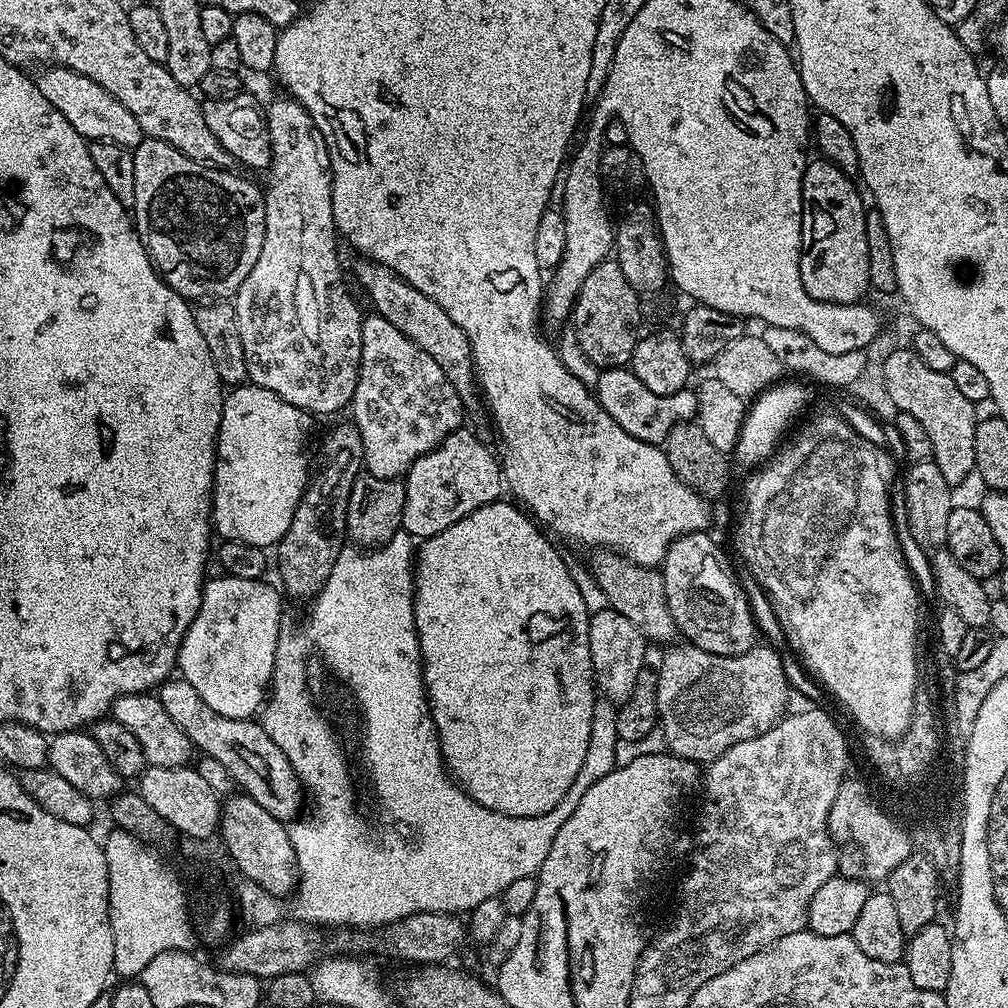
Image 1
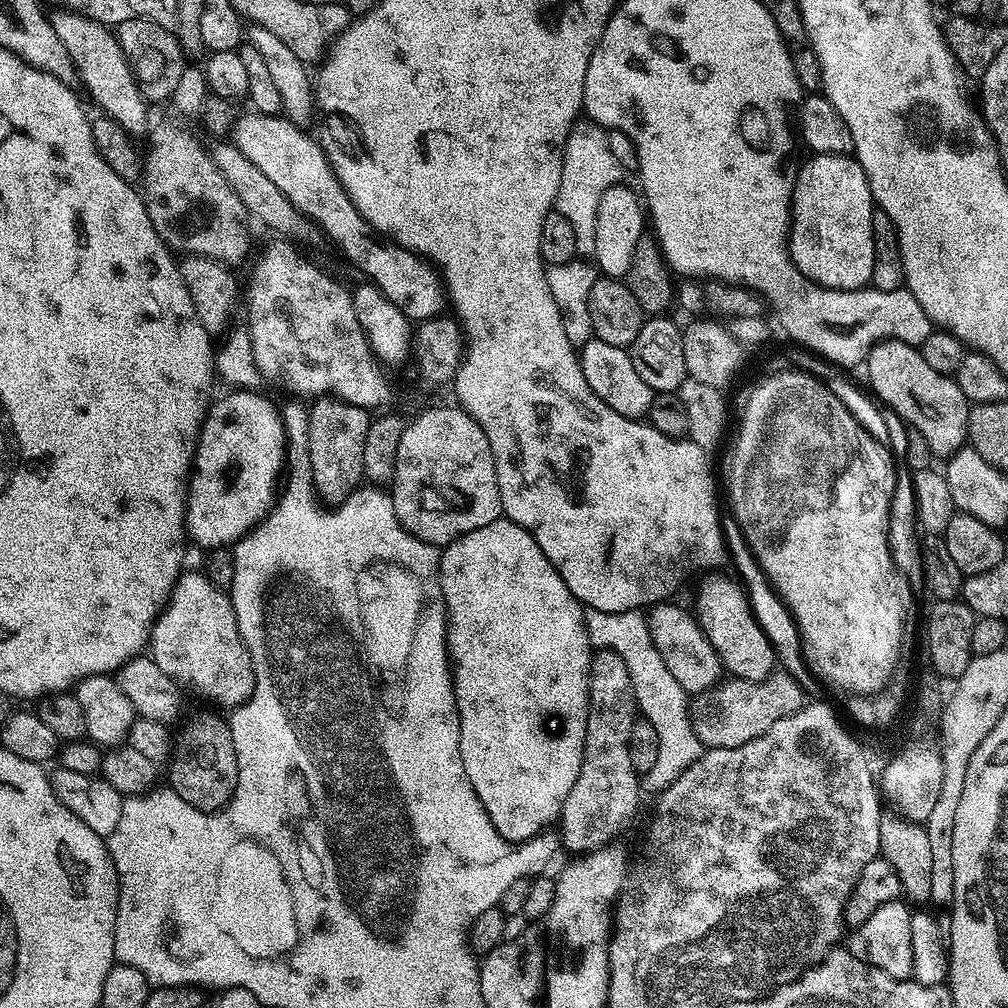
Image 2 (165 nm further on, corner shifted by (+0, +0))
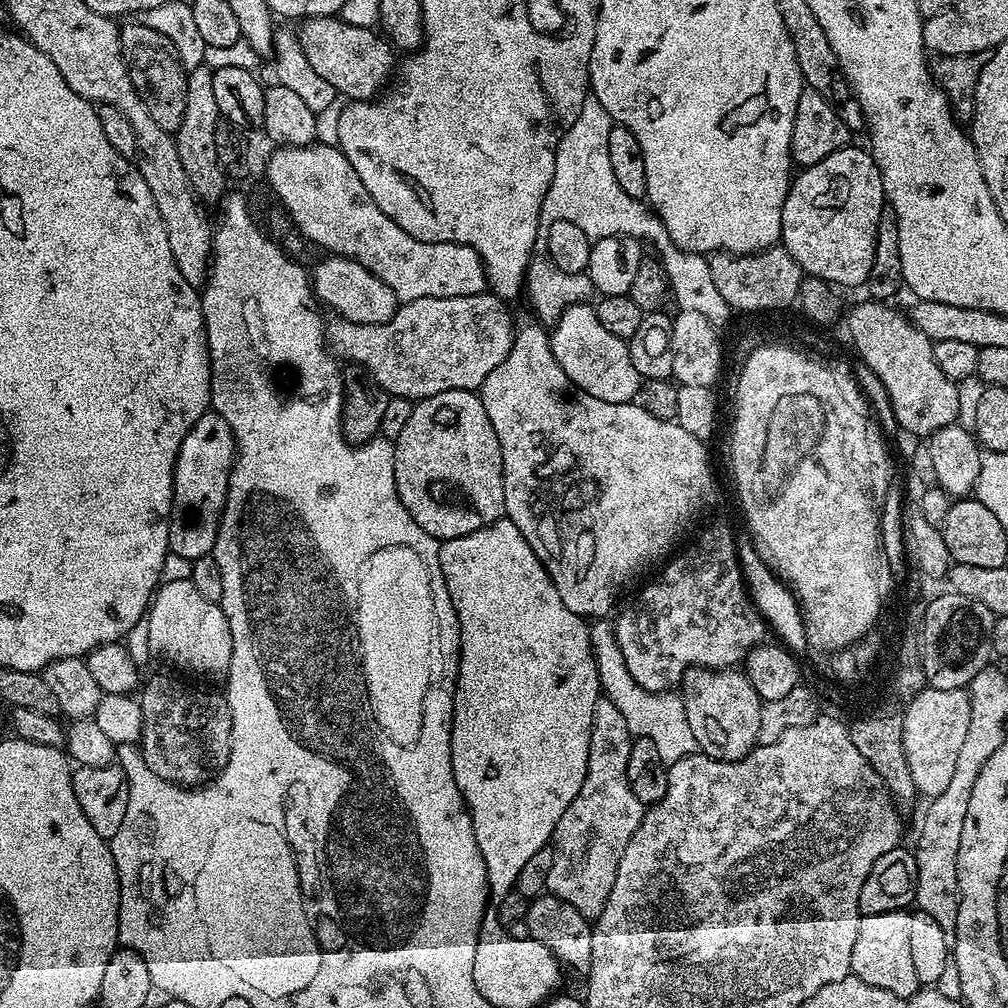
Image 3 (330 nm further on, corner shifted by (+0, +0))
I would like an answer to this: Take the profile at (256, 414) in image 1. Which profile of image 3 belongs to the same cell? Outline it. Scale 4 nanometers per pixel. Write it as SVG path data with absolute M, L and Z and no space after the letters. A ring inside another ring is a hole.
M207 411L190 426L186 438L182 438L182 446L178 450L178 458L174 466L174 482L172 483L172 517L168 520L168 550L180 554L185 562L191 562L209 555L220 529L220 515L226 502L228 479L232 469L232 459L236 456L236 440L232 437L232 428L217 412Z

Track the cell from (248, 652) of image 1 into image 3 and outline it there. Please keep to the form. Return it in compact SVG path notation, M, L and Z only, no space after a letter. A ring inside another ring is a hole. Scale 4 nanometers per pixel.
M191 579L182 581L163 581L156 589L146 613L149 624L149 650L157 660L165 660L177 673L189 672L192 676L220 676L223 677L230 666L232 657L232 635L230 626L226 622L226 614L219 604L206 602L198 590L194 590Z

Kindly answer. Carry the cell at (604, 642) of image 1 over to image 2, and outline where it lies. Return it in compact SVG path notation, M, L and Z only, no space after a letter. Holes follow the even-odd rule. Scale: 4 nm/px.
M604 646L593 651L592 668L588 672L588 725L582 750L582 766L578 770L578 778L574 778L574 786L570 786L570 794L566 794L566 802L558 821L558 832L565 849L595 850L603 842L611 841L608 839L614 837L620 827L635 814L640 796L642 797L642 780L630 762L628 743L630 730L637 718L636 695L630 682L630 670L626 670L626 662L610 647Z

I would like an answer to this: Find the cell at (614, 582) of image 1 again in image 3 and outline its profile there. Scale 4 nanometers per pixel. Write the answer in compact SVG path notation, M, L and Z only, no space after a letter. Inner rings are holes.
M689 668L682 681L682 699L686 710L686 722L694 734L697 749L715 760L740 760L757 747L762 722L762 701L747 675L740 670L717 670L715 668Z

